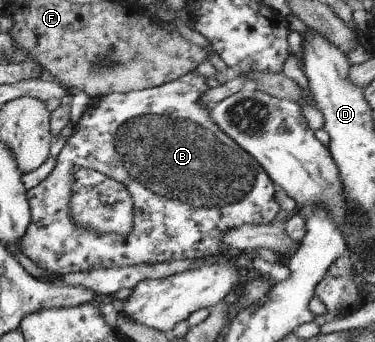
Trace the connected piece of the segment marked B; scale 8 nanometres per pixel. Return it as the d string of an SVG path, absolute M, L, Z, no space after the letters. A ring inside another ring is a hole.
M190 71L183 74L176 80L167 82L166 84L142 89L139 91L130 91L127 93L110 93L103 97L94 98L87 106L79 121L74 125L73 133L62 146L59 154L55 159L55 164L51 173L36 186L28 189L25 192L29 206L29 223L26 230L19 240L19 250L28 260L31 260L35 265L43 268L48 273L56 275L65 275L66 273L75 273L85 271L93 267L104 267L107 269L127 267L137 264L154 264L167 263L168 261L177 260L198 260L204 256L226 256L229 251L225 250L223 245L223 236L226 231L230 231L234 227L239 227L243 224L251 225L270 225L276 212L278 212L278 204L274 201L274 191L276 186L271 181L271 178L264 172L264 169L254 160L243 148L240 148L227 134L224 134L211 121L209 115L210 106L201 103L201 96L209 89L206 85L206 77ZM78 169L92 169L104 174L108 178L114 179L116 182L123 184L133 202L133 215L131 227L128 234L122 236L120 233L98 233L94 229L78 226L71 219L69 209L69 200L71 196L71 185L73 184L73 175Z

